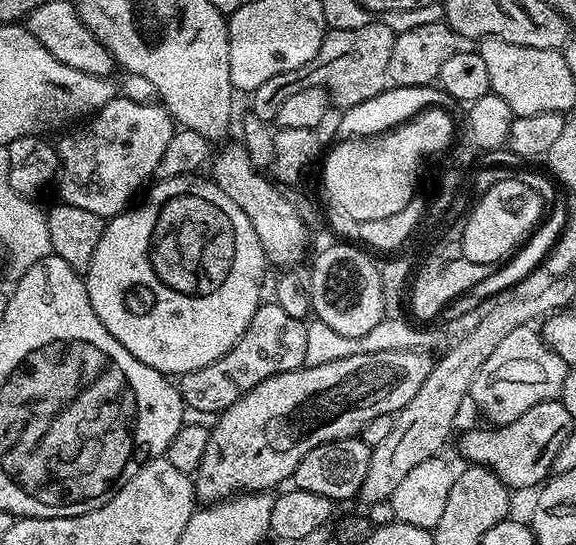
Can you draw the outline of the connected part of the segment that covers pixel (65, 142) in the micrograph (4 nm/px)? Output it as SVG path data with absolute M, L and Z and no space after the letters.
M125 97L113 99L104 109L66 133L71 135L57 140L60 174L56 188L61 202L88 209L88 213L96 213L104 221L131 206L130 198L157 176L164 149L168 149L168 141L172 141L176 130L175 121L166 108L161 102L153 102L141 103Z

